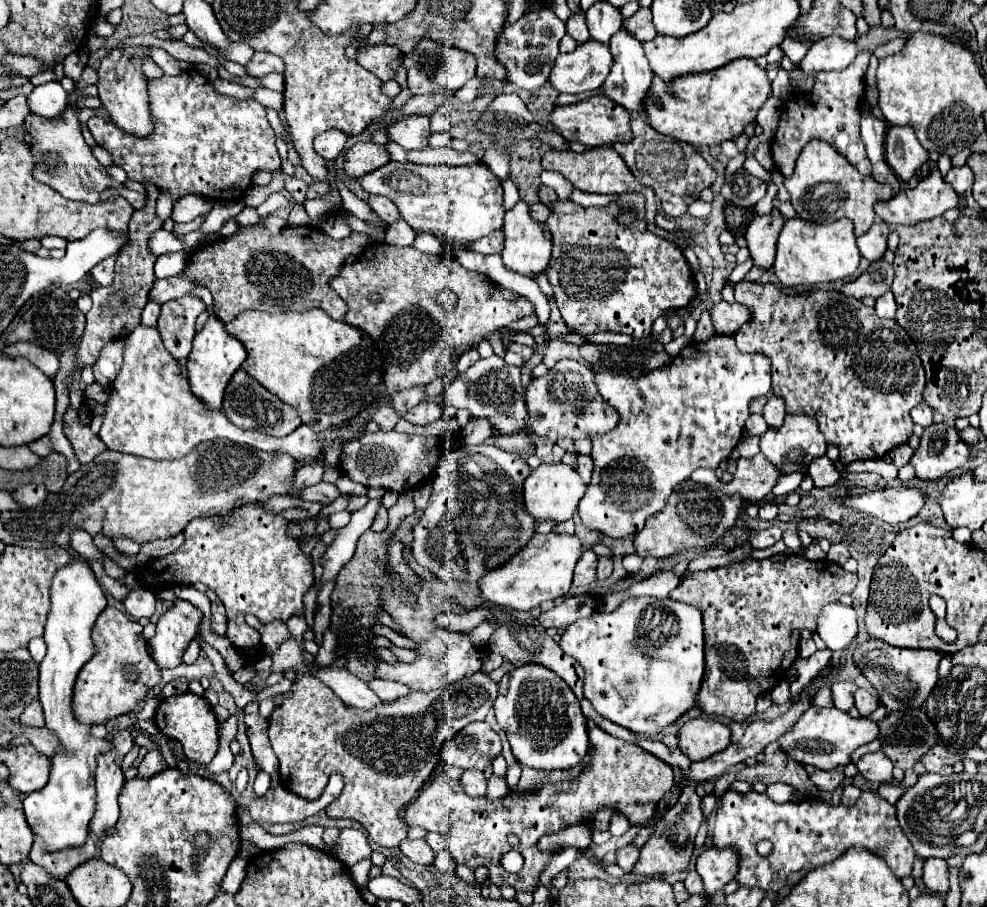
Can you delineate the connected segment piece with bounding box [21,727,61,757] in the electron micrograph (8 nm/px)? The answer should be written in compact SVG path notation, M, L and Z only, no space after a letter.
M21 727L23 733L27 735L27 739L39 749L39 753L43 753L45 757L53 757L59 749L61 749L61 743L57 739L57 735L49 729L35 729L35 727Z

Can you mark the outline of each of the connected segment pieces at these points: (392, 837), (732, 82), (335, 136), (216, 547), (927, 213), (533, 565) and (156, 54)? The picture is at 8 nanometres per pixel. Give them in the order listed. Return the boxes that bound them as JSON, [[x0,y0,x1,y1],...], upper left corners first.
[[269,671,499,847],[645,59,771,147],[315,129,347,161],[137,503,313,661],[875,169,957,227],[479,533,581,611],[151,47,189,75]]

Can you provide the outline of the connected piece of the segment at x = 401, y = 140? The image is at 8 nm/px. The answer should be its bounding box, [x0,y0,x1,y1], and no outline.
[389,117,429,149]

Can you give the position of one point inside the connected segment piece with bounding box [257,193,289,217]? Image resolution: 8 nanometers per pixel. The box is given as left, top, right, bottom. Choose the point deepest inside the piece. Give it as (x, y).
(276, 200)

